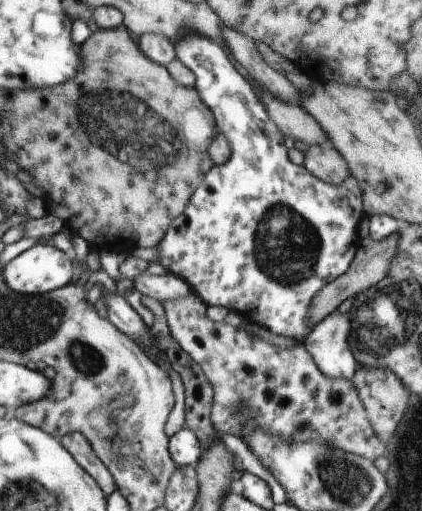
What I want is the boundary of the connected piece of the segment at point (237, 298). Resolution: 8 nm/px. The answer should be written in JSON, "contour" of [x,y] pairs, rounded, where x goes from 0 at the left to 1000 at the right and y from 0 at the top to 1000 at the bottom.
{"contour":[[[467,63],[429,67],[427,74],[412,80],[412,106],[438,131],[460,147],[460,168],[474,180],[474,192],[483,196],[486,209],[502,217],[505,233],[512,233],[519,260],[540,274],[547,299],[538,315],[519,323],[505,321],[500,333],[483,341],[481,354],[457,372],[453,386],[436,411],[417,425],[396,450],[389,464],[370,479],[370,511],[389,523],[396,534],[415,536],[434,544],[453,564],[453,573],[469,579],[491,599],[524,599],[557,613],[571,614],[583,630],[635,644],[652,656],[687,659],[706,671],[720,671],[723,661],[737,652],[742,640],[730,634],[735,601],[742,597],[751,573],[775,560],[780,552],[794,550],[808,536],[818,536],[834,511],[841,509],[846,483],[846,436],[855,429],[855,374],[851,374],[848,354],[827,342],[806,360],[770,358],[768,352],[751,350],[730,337],[716,323],[697,321],[682,309],[680,290],[671,286],[671,266],[656,252],[654,243],[637,233],[621,202],[614,200],[602,174],[590,170],[590,162],[557,139],[557,131],[543,123],[533,100],[500,80],[491,70],[479,70]]]}

